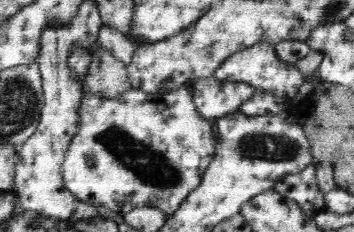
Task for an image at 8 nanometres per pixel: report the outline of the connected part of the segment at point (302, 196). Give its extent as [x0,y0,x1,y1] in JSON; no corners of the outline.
[273,162,325,216]

